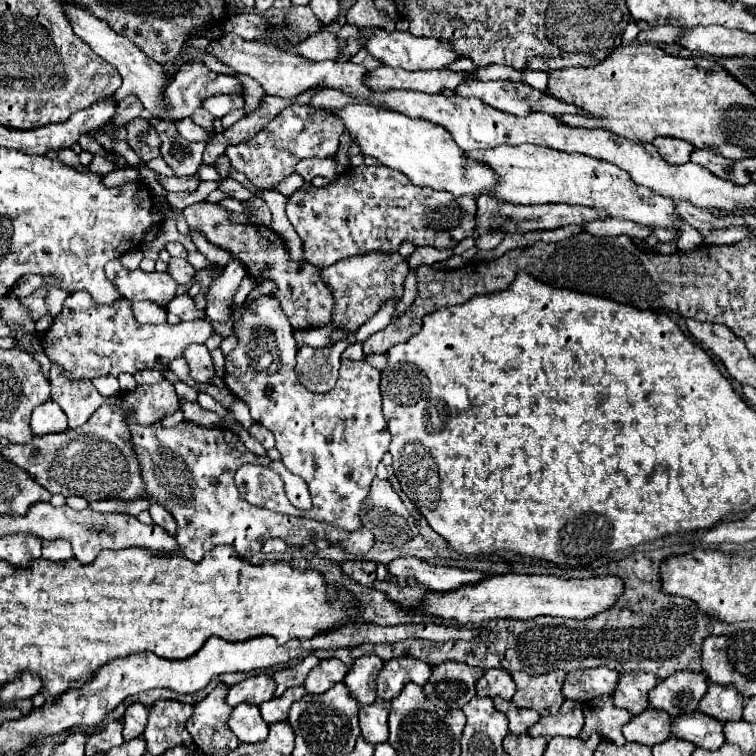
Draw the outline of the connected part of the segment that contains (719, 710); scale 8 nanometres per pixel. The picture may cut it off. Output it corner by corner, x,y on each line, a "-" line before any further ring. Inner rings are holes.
709,684
707,694
699,702
699,710
707,716
713,716
719,722
741,720
745,708
745,698
733,686

